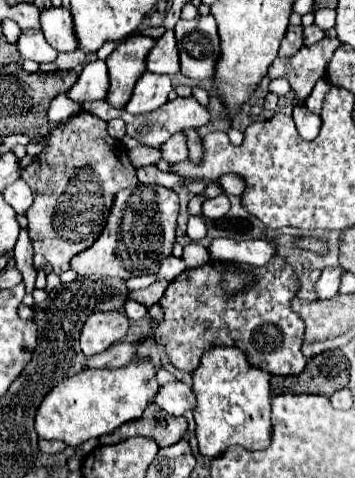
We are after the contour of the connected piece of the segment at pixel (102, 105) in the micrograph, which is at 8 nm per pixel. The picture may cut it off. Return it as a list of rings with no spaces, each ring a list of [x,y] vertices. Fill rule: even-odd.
[[[88,100],[88,102],[84,102],[84,110],[86,112],[90,112],[90,114],[96,114],[98,118],[102,118],[102,120],[110,120],[110,106],[106,108],[108,104],[106,102],[102,102],[102,100]],[[108,110],[108,112],[106,112]]]

